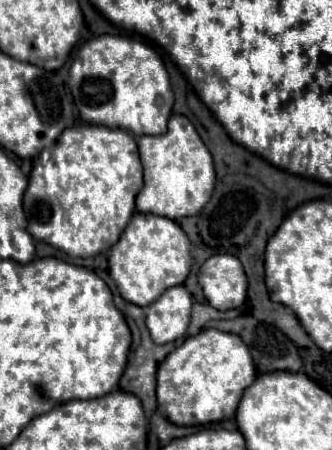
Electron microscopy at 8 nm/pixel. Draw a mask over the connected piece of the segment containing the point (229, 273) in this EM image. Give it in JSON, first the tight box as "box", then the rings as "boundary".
{"box":[199,255,247,309],"boundary":[[[213,255],[199,269],[199,285],[211,307],[237,309],[247,299],[247,277],[237,257]]]}

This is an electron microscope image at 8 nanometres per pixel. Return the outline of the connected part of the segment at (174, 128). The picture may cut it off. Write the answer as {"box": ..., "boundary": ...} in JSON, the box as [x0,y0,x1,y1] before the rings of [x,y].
{"box":[135,115,215,221],"boundary":[[[183,115],[169,119],[169,129],[163,135],[143,135],[139,141],[139,155],[145,171],[145,185],[135,199],[136,211],[155,213],[173,221],[197,215],[211,199],[215,187],[213,157],[191,121]]]}

